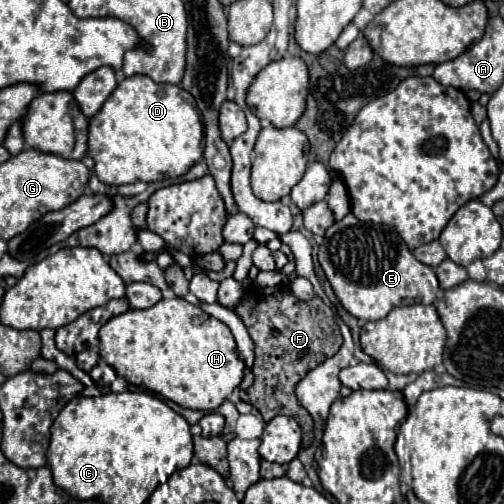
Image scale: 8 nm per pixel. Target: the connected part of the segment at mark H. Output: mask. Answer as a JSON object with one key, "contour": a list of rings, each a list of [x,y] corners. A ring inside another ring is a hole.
{"contour":[[[185,298],[159,300],[147,310],[127,310],[99,330],[101,358],[129,384],[161,394],[179,406],[211,412],[241,384],[245,364],[239,360],[231,330]]]}

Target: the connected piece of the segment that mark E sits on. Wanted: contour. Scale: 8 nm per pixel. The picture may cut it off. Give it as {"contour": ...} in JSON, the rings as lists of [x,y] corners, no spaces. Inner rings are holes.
{"contour":[[[353,214],[335,222],[319,246],[319,264],[343,308],[359,320],[381,320],[395,304],[433,304],[437,276],[431,266],[415,260],[403,238],[385,224],[361,222]]]}

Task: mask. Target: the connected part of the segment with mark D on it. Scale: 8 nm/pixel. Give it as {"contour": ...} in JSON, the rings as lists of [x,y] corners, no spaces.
{"contour":[[[135,74],[135,76],[129,76],[123,82],[119,82],[117,88],[113,90],[113,94],[105,100],[103,108],[89,120],[89,152],[87,152],[87,156],[93,158],[93,162],[95,162],[93,170],[95,170],[97,178],[109,186],[123,186],[123,184],[133,184],[133,182],[155,182],[161,178],[175,178],[175,176],[185,174],[193,166],[193,162],[203,156],[203,122],[201,122],[201,116],[199,116],[195,104],[191,102],[191,96],[187,100],[187,92],[181,86],[177,86],[177,84],[155,84],[149,76]]]}

